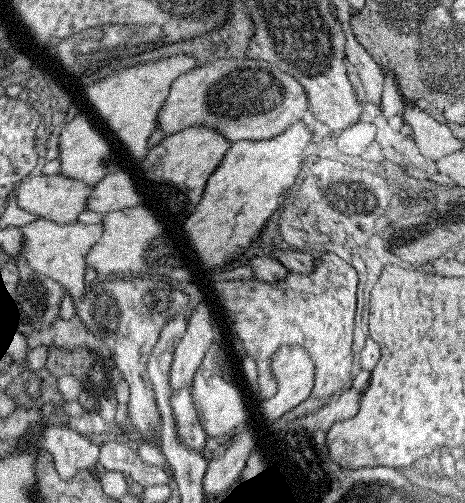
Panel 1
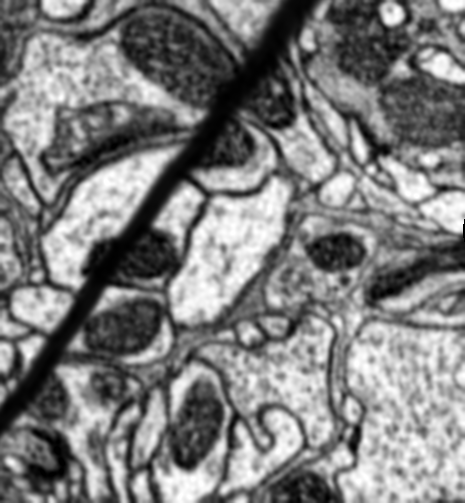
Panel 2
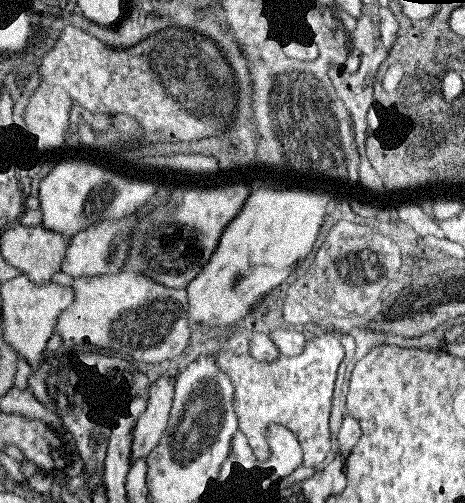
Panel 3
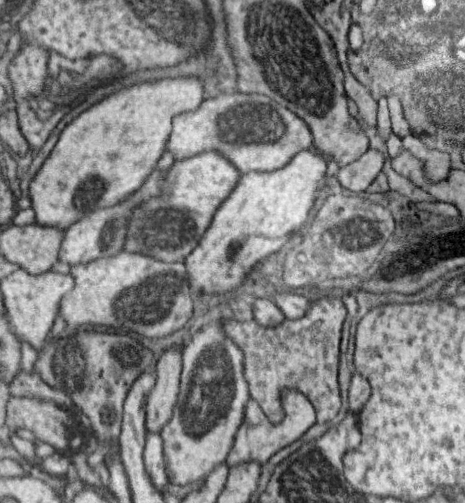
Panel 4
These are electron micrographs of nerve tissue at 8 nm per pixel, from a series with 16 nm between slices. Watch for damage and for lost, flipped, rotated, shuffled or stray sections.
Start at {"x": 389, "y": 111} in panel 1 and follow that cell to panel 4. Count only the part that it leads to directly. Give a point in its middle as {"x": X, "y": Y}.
{"x": 384, "y": 128}

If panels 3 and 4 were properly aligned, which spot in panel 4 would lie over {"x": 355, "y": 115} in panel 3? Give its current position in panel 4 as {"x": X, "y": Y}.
{"x": 334, "y": 38}

